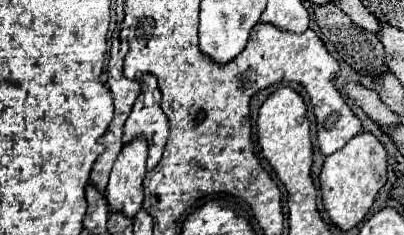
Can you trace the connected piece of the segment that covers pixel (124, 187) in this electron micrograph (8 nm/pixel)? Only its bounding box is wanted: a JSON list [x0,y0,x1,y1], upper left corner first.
[107,138,147,218]

